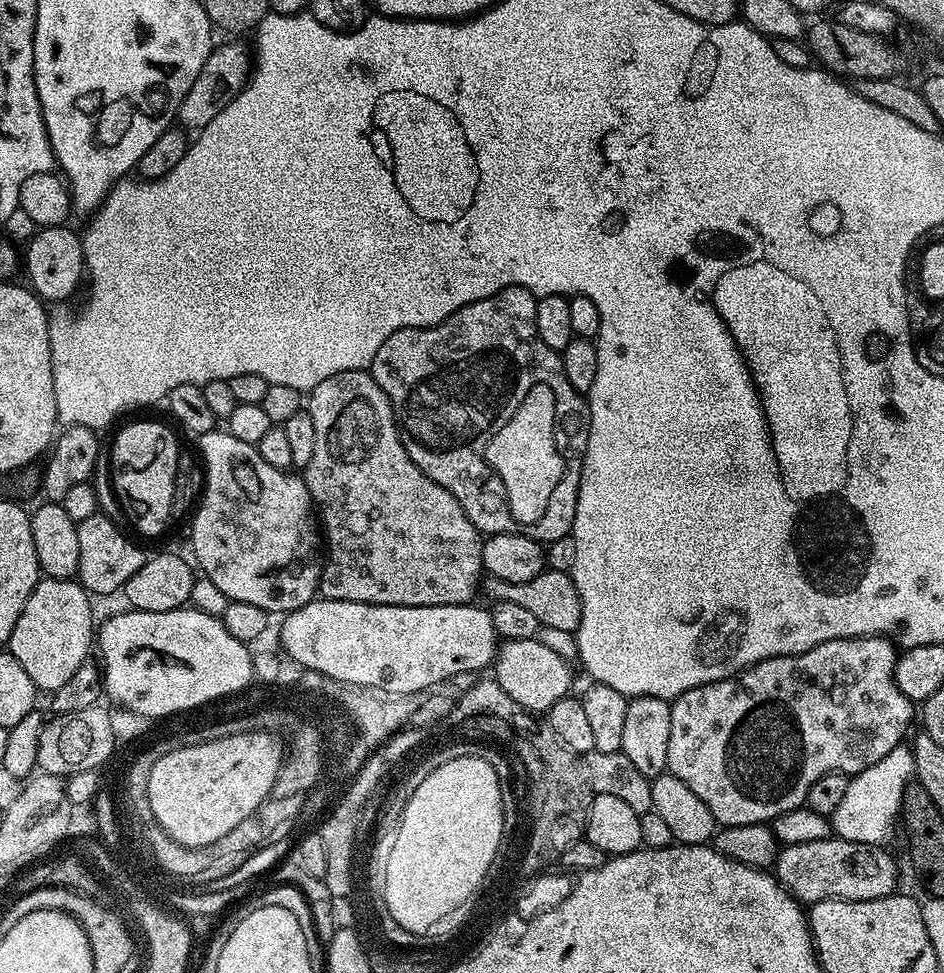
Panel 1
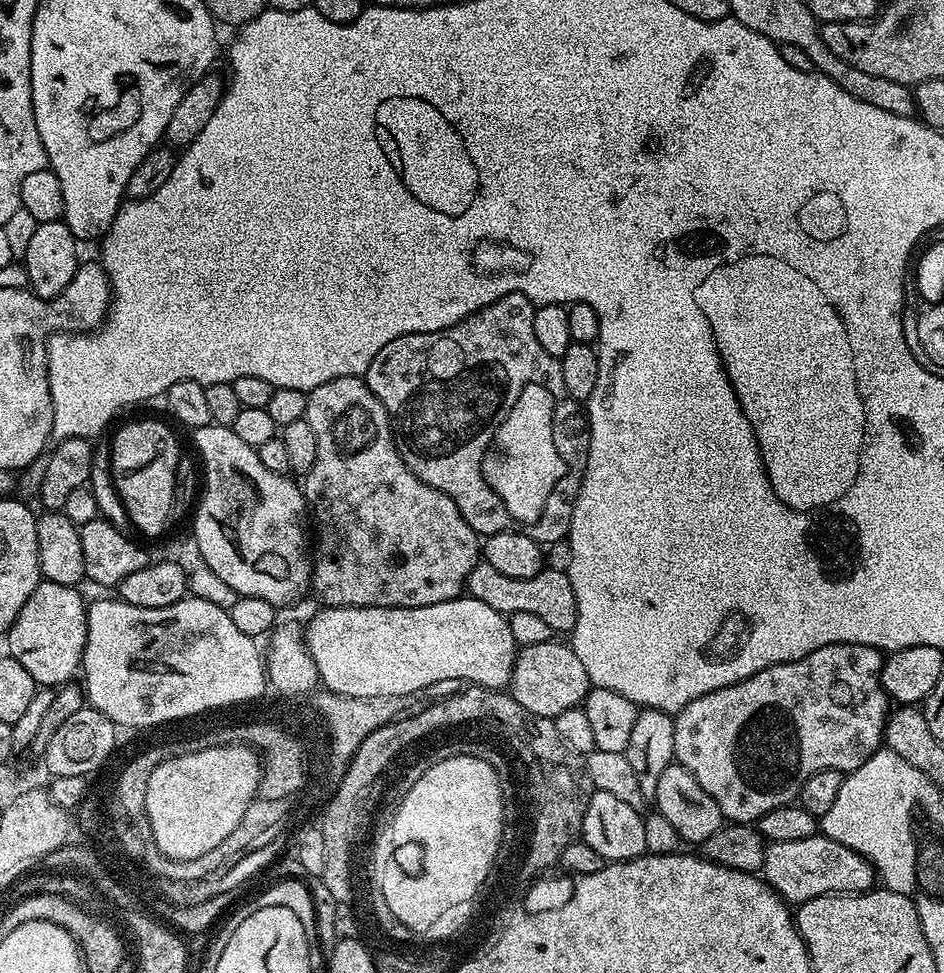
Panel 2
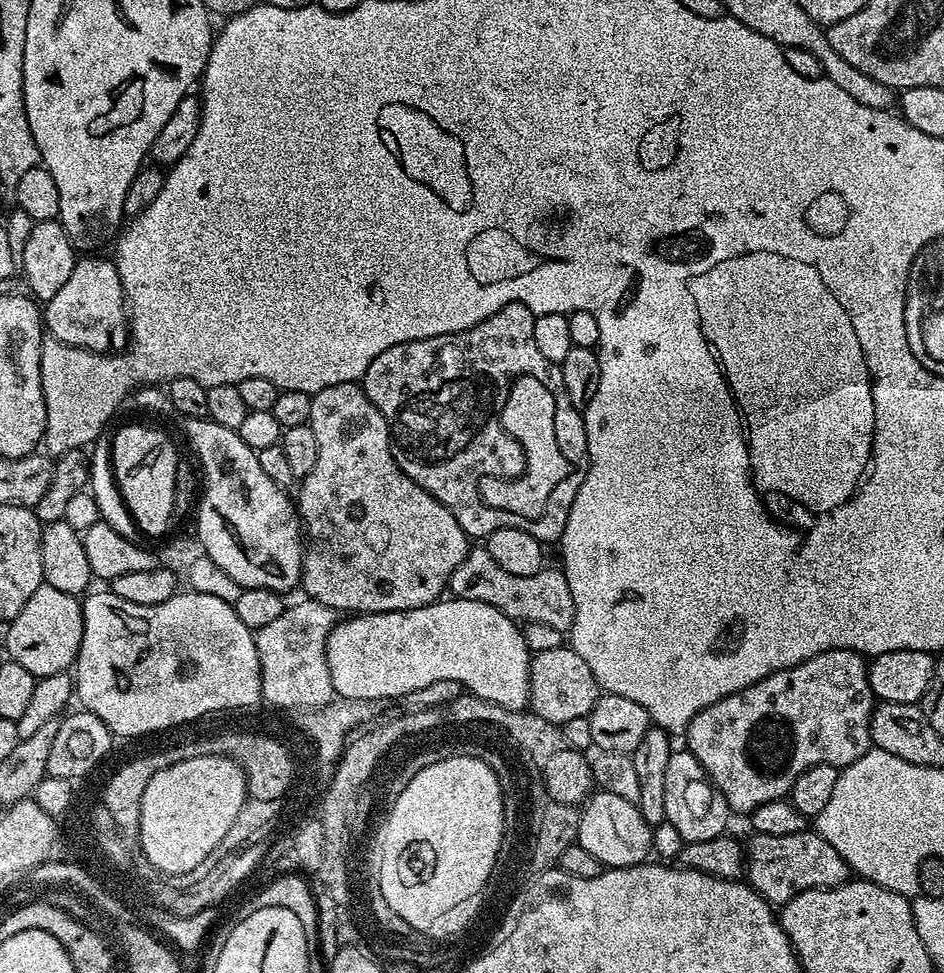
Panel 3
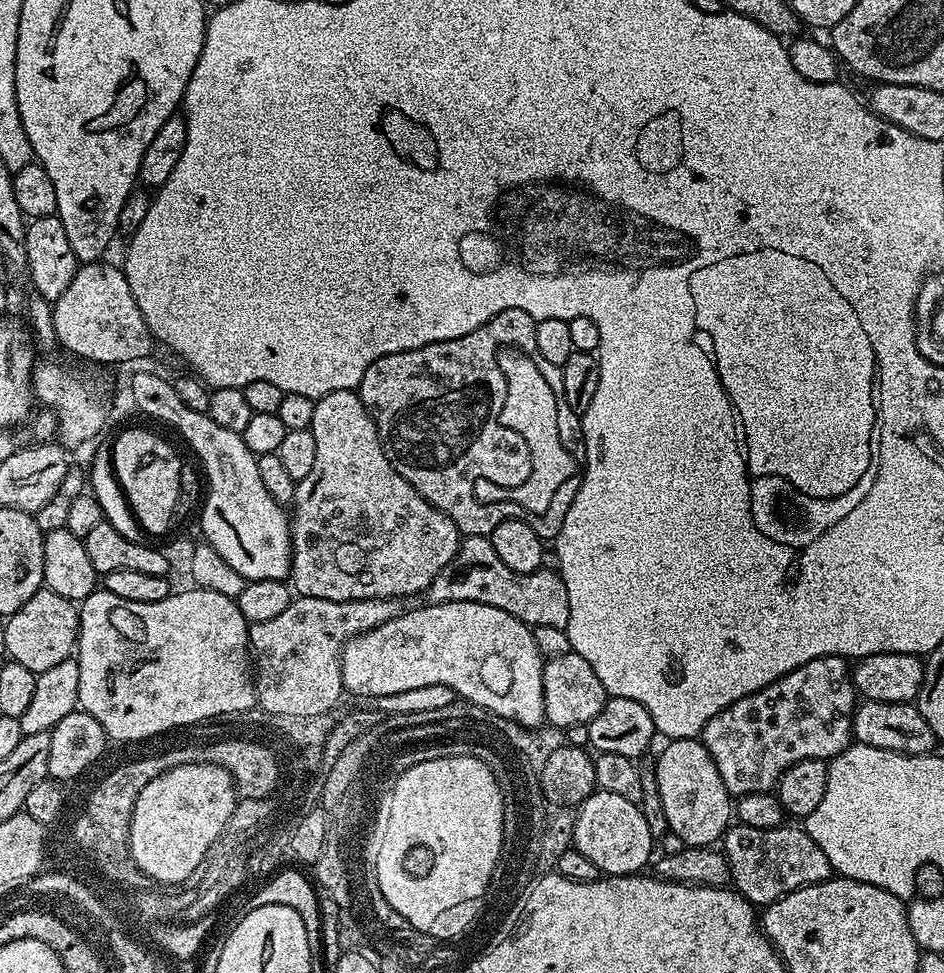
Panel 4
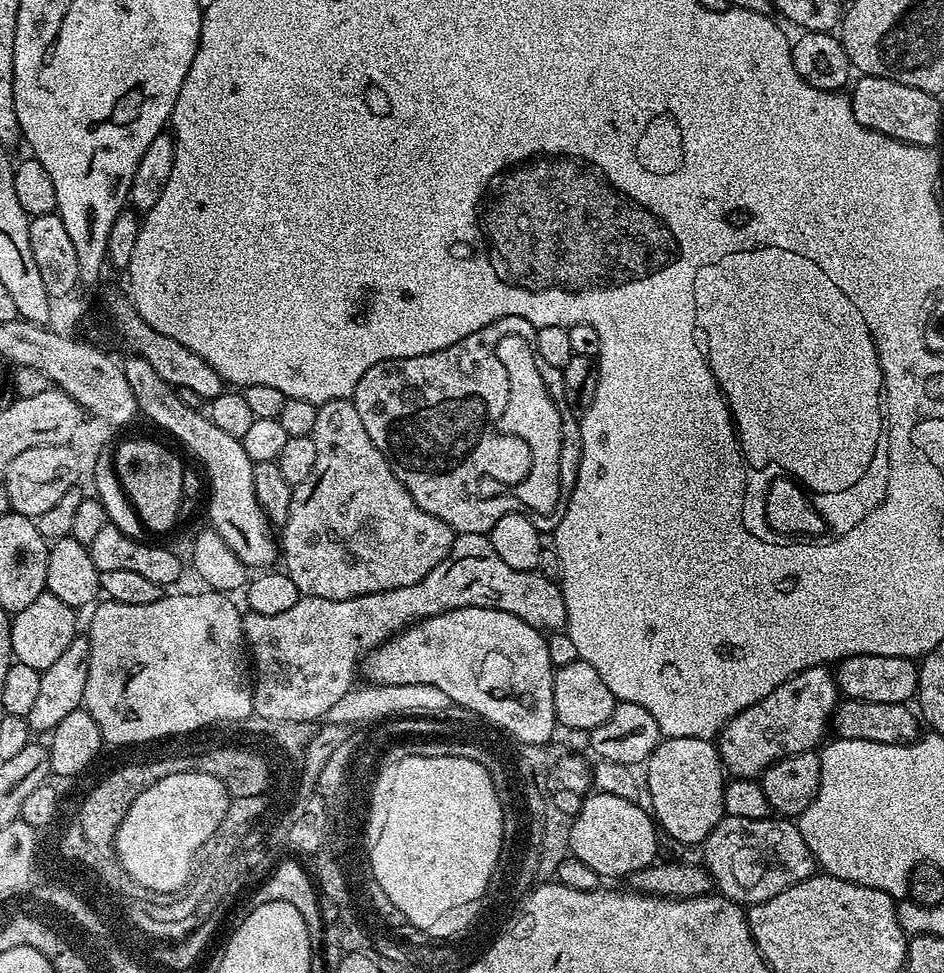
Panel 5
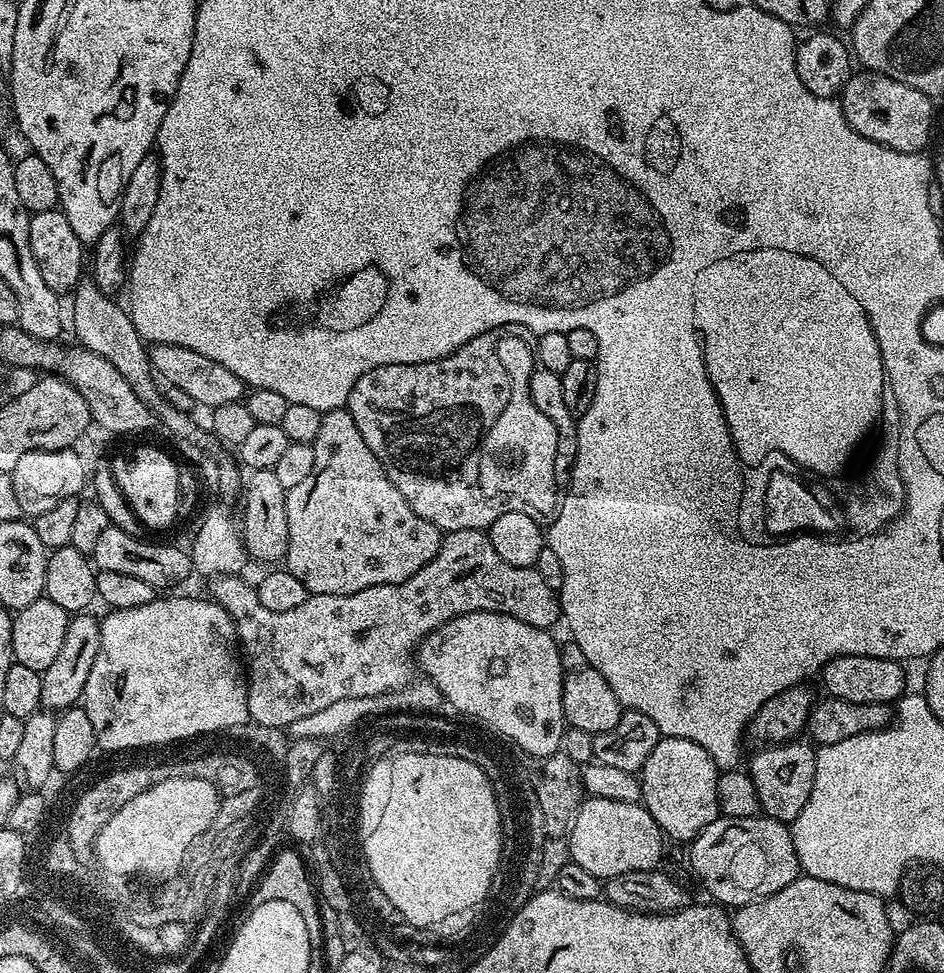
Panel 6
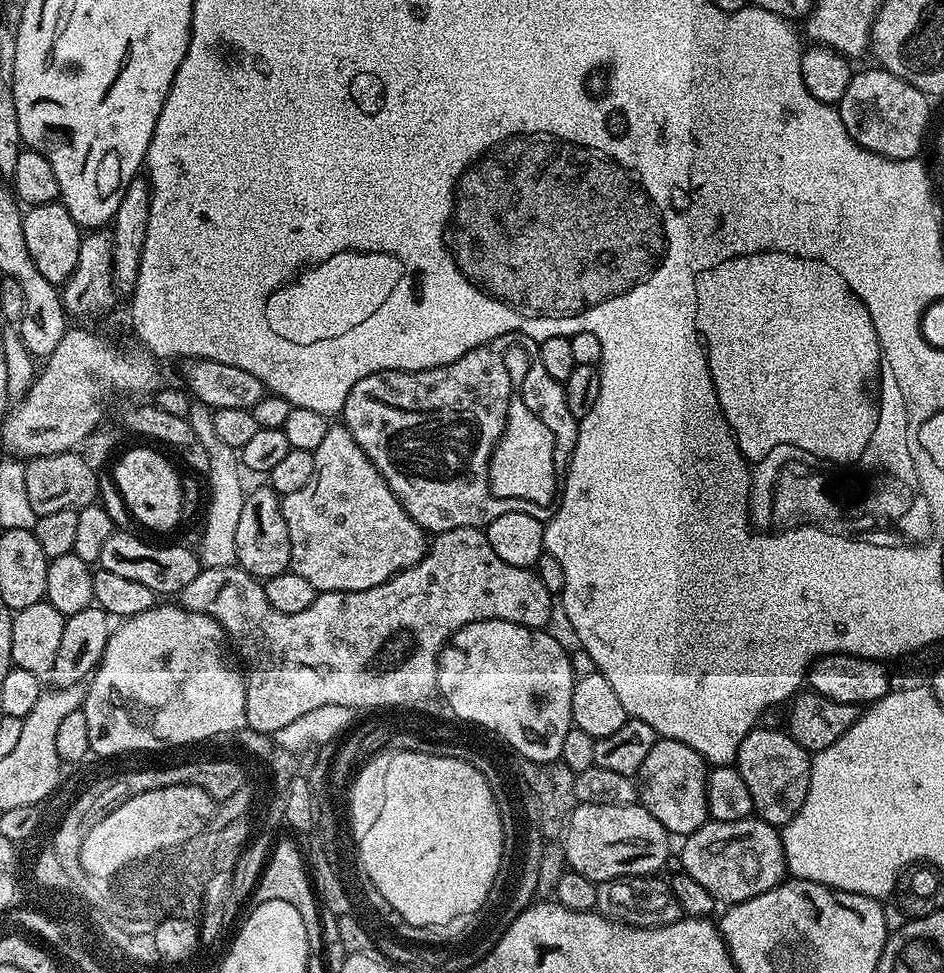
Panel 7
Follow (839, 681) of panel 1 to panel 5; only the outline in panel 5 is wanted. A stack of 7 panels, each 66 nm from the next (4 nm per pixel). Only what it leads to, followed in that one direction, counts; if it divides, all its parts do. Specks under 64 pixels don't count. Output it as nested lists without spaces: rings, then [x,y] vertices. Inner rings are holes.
[[[817,666],[807,668],[791,676],[782,686],[770,690],[766,698],[754,702],[746,710],[742,710],[734,718],[724,723],[724,728],[718,737],[720,760],[725,766],[727,775],[741,780],[758,778],[770,765],[787,756],[811,752],[821,747],[824,735],[829,735],[832,722],[832,713],[838,703],[838,689],[835,675],[827,667]]]

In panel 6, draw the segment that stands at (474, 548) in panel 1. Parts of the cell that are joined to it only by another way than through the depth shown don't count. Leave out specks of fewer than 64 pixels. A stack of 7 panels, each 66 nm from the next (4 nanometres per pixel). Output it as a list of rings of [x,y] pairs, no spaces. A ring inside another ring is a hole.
[[[347,407],[335,408],[322,415],[318,438],[312,444],[314,470],[298,486],[288,489],[286,522],[288,523],[288,554],[286,571],[294,574],[309,594],[358,594],[370,586],[406,582],[434,554],[438,554],[442,533],[426,518],[418,518],[410,510],[410,502],[402,498],[398,486],[390,482],[386,470],[374,458],[374,450],[366,446],[366,438],[358,430]]]

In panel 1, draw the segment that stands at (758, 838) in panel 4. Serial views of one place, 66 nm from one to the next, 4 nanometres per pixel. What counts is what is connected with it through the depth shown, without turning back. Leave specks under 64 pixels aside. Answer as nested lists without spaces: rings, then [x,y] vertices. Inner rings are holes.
[[[839,838],[785,844],[776,856],[774,875],[780,885],[804,906],[823,900],[866,902],[874,898],[886,898],[897,891],[896,862],[884,850],[880,846]]]

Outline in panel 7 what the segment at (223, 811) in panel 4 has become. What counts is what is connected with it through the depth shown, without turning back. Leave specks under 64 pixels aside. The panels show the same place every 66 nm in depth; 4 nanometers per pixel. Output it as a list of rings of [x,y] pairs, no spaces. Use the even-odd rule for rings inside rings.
[[[175,784],[138,794],[122,802],[118,810],[106,814],[106,818],[100,822],[100,829],[92,832],[91,838],[79,842],[79,849],[85,852],[81,863],[89,864],[93,872],[103,874],[124,864],[124,859],[131,858],[133,854],[145,855],[166,842],[187,845],[194,834],[205,831],[213,811],[214,801],[206,794],[206,790],[198,786]]]

